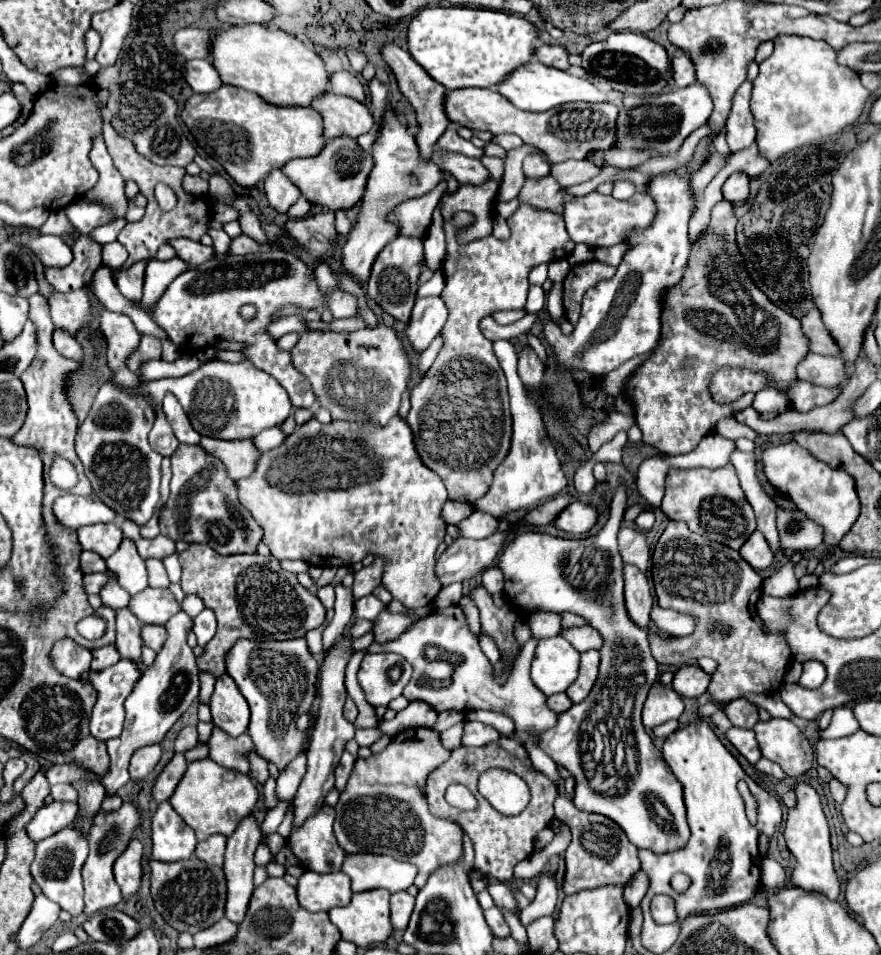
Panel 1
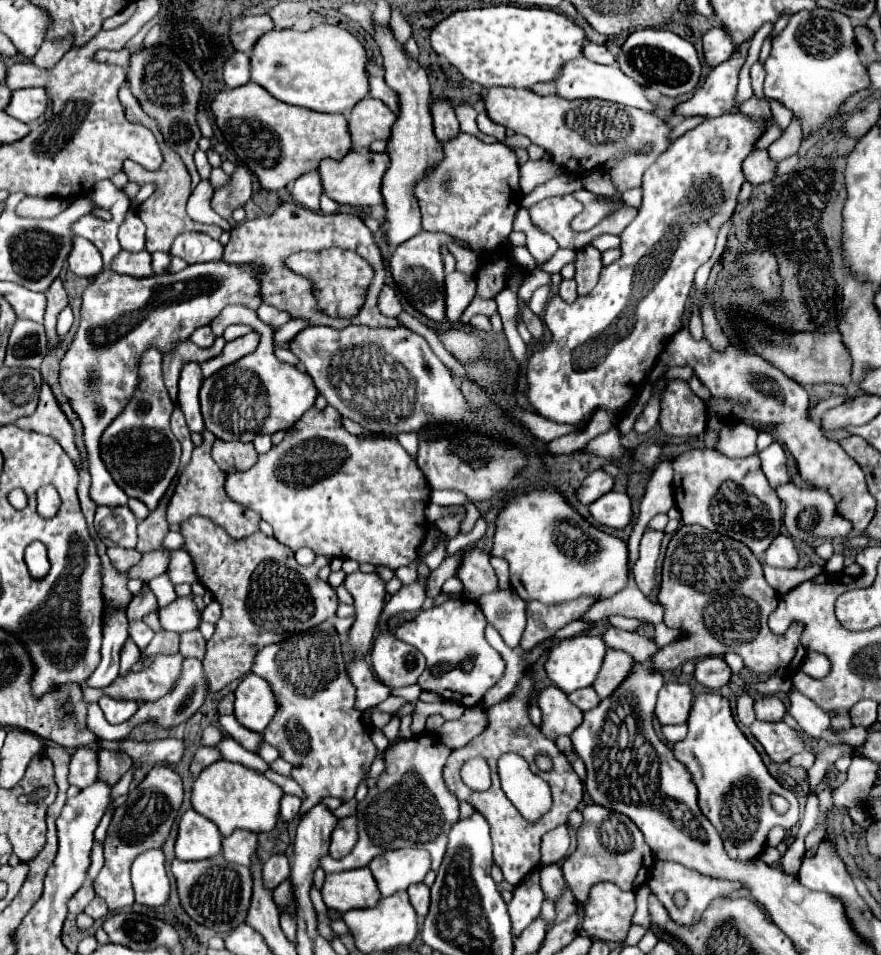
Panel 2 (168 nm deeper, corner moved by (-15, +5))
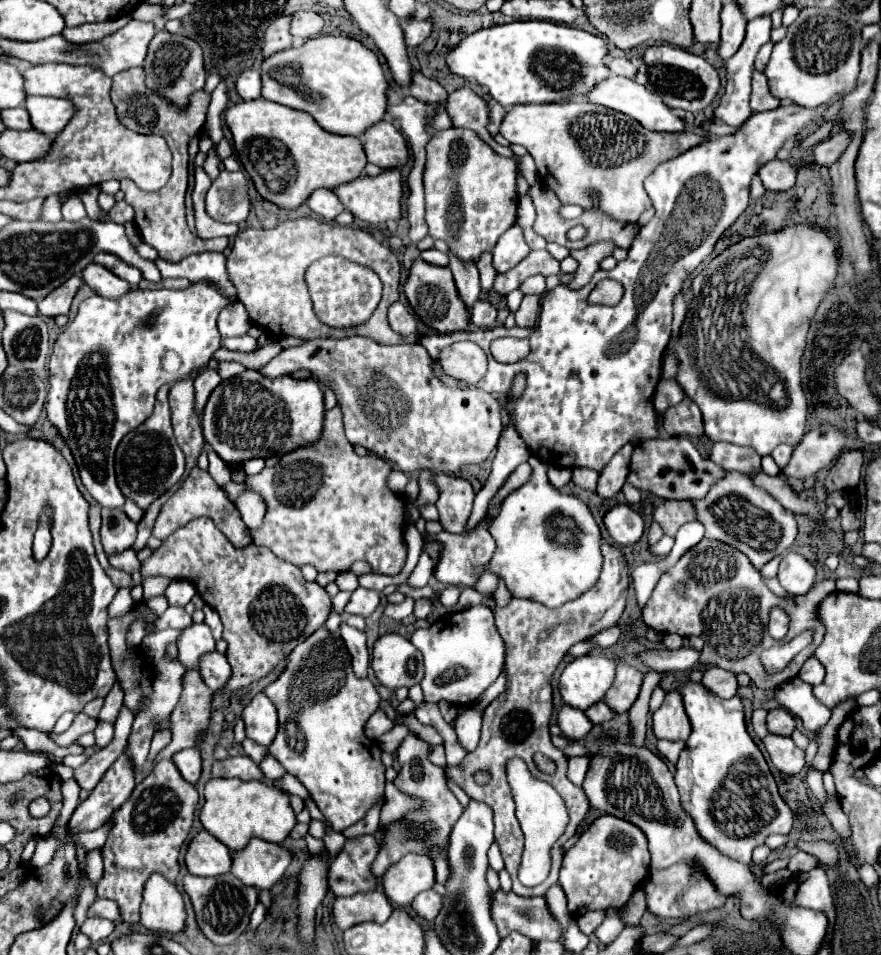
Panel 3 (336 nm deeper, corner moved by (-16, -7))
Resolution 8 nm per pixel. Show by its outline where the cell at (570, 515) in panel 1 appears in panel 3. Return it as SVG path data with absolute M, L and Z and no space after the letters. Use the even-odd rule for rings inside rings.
M628 504L614 506L604 516L604 524L606 524L608 534L620 546L636 544L640 540L642 532L644 532L644 520L642 520L642 516L634 508L630 508Z

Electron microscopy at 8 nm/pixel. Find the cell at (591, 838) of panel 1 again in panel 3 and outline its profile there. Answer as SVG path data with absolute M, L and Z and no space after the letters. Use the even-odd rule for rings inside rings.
M600 816L580 836L580 840L566 850L558 884L566 894L570 914L582 916L590 910L622 908L632 892L642 884L648 868L650 852L644 832L616 816Z

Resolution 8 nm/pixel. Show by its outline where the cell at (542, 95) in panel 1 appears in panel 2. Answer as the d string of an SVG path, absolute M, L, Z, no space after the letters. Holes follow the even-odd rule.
M575 58L575 60L569 60L567 64L563 64L559 76L551 84L555 86L555 96L559 94L565 100L601 98L601 100L609 100L609 102L617 102L617 104L625 104L625 106L635 106L635 108L653 112L653 104L643 96L643 88L635 80L625 76L617 66L601 66L601 64L595 64L587 58Z

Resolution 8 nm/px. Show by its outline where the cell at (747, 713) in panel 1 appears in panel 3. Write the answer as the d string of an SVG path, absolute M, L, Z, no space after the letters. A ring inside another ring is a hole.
M776 708L768 712L768 730L772 734L780 734L780 736L792 736L792 732L796 730L796 718L784 710L784 708Z

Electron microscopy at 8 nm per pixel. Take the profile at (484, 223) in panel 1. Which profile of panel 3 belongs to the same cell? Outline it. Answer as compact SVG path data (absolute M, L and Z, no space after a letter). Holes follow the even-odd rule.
M454 126L436 132L426 152L424 190L430 236L444 240L460 260L478 260L516 222L516 162L496 154L476 132Z

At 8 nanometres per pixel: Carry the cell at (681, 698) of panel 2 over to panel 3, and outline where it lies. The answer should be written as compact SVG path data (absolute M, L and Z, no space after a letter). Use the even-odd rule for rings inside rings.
M672 690L666 694L662 706L652 714L652 730L656 738L664 738L664 740L686 740L692 732L690 728L690 720L684 712L682 706L682 696L678 690Z

